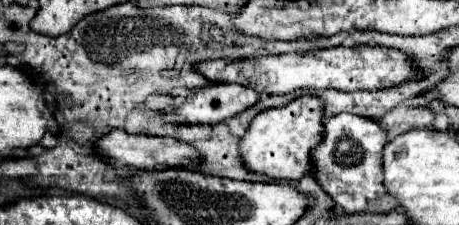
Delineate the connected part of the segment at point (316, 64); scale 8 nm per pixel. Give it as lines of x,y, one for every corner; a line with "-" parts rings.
340,47
340,49
320,49
320,51
310,51
304,55
298,53
286,53
286,55
262,55
262,57
250,57
250,59
240,59
240,61
226,61
226,59
212,59
212,61
200,61
198,65
194,63
192,69
204,77
208,77
210,83
238,83
244,87
254,89
256,93
266,93
266,95
288,95
298,89
314,89
314,91
324,91
324,89
338,89
338,91
358,91
358,89
386,89
392,85
398,85
406,79
414,77
412,63
404,53
396,53
396,49
376,49
376,47
362,47
352,49
352,47

